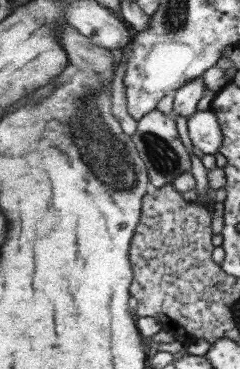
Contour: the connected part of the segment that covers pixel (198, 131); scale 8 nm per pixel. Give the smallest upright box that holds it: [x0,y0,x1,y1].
[187,110,222,154]

